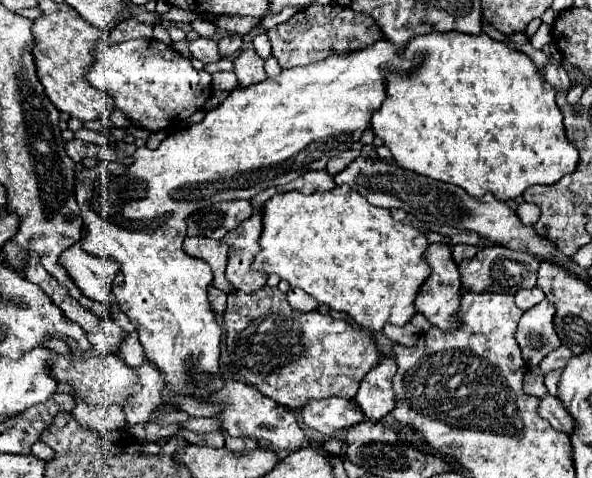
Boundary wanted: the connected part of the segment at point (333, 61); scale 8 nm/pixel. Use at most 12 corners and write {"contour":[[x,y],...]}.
{"contour":[[402,47],[282,69],[80,171],[80,245],[166,391],[224,387],[186,217],[358,147]]}

